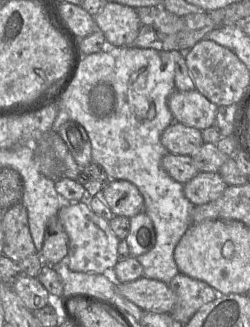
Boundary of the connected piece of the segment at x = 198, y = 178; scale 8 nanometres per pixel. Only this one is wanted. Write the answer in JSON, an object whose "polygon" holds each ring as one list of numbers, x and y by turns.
{"polygon":[[199,172,183,185,183,192,197,206,216,200,227,186,218,172]]}

